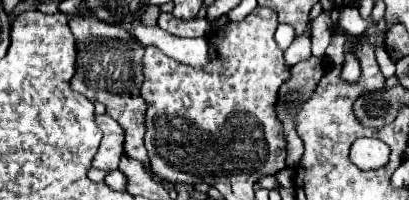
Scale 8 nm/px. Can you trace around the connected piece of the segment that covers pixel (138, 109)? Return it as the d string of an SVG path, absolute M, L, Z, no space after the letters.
M95 16L69 18L69 28L77 40L77 72L71 80L71 88L91 102L103 102L107 114L125 130L125 152L149 166L149 156L143 146L147 104L139 94L143 82L141 58L145 48L127 30L101 22Z

